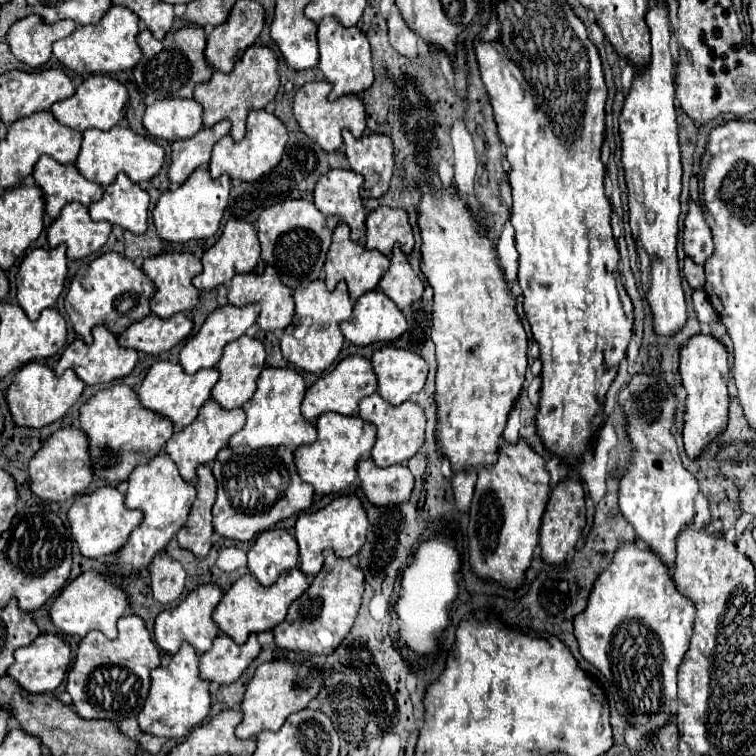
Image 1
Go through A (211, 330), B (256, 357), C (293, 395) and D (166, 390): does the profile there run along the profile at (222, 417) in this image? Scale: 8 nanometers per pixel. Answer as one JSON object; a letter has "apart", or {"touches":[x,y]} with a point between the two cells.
{"A":"apart","B":{"touches":[224,408]},"C":{"touches":[242,426]},"D":{"touches":[195,417]}}

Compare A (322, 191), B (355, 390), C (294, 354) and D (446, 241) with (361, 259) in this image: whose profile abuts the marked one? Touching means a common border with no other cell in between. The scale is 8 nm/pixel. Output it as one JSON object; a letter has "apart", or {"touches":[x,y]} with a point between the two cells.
{"A":{"touches":[349,231]},"B":"apart","C":{"touches":[336,286]},"D":"apart"}

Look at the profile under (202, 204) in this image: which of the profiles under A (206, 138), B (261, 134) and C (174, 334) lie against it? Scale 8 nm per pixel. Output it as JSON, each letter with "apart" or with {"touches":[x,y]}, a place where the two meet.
{"A":{"touches":[192,172]},"B":{"touches":[219,175]},"C":"apart"}

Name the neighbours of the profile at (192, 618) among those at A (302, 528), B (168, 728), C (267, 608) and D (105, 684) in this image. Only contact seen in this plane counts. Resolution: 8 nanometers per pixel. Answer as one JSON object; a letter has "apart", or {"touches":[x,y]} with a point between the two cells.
{"A":"apart","B":{"touches":[188,643]},"C":{"touches":[213,614]},"D":{"touches":[157,643]}}

